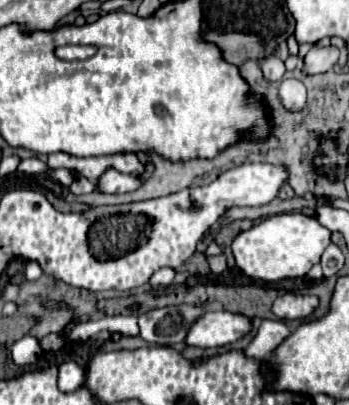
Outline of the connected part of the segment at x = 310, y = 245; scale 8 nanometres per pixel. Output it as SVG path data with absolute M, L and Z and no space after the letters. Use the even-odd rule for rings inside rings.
M285 212L275 214L247 232L241 232L233 240L231 249L237 266L257 282L279 282L283 278L303 278L321 258L323 250L329 246L331 232L323 228L313 216L305 216L301 212Z

